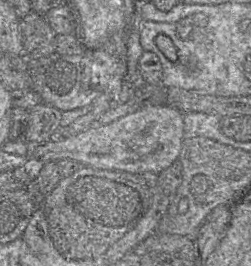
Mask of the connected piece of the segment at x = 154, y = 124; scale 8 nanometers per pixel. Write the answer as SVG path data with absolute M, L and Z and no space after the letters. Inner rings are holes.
M146 106L109 124L92 125L70 137L29 143L26 154L29 161L24 166L36 170L44 162L68 158L97 169L156 176L179 159L185 138L183 117L184 113L175 107Z

